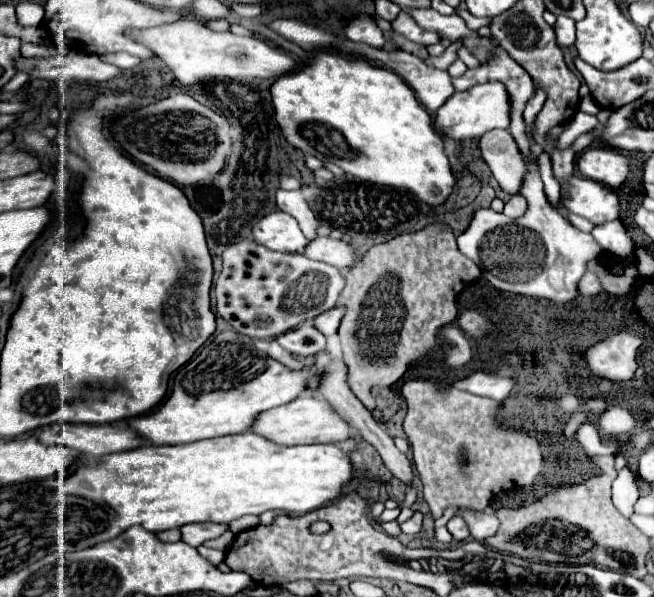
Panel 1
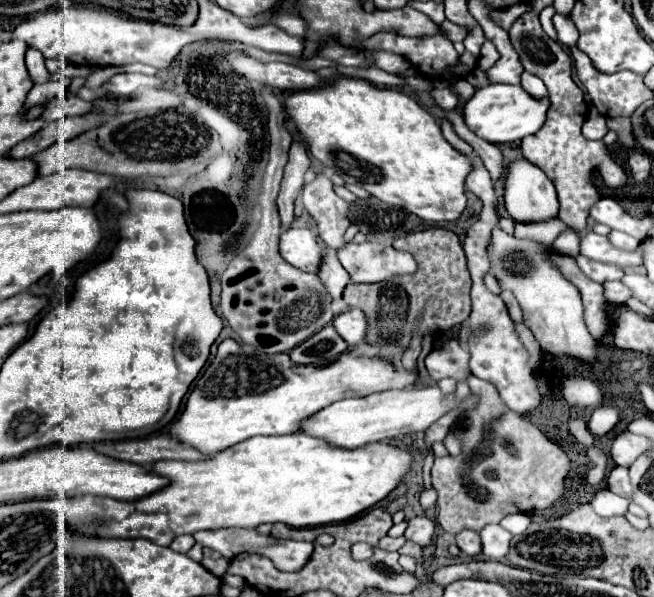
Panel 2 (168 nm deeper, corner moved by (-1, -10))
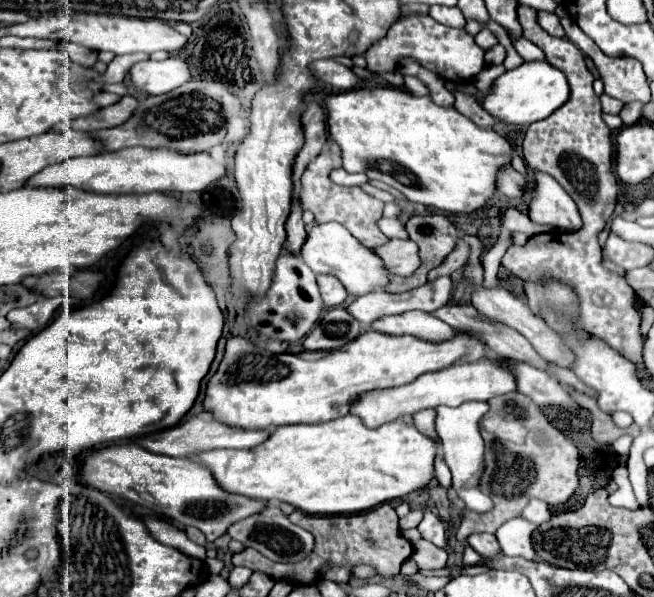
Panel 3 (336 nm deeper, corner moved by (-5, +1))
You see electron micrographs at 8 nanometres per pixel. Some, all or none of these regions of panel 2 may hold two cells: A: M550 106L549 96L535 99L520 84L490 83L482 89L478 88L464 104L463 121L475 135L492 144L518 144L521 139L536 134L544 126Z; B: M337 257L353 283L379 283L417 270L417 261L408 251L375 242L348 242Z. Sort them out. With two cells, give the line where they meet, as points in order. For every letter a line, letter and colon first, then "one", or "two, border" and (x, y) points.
A: one
B: one

